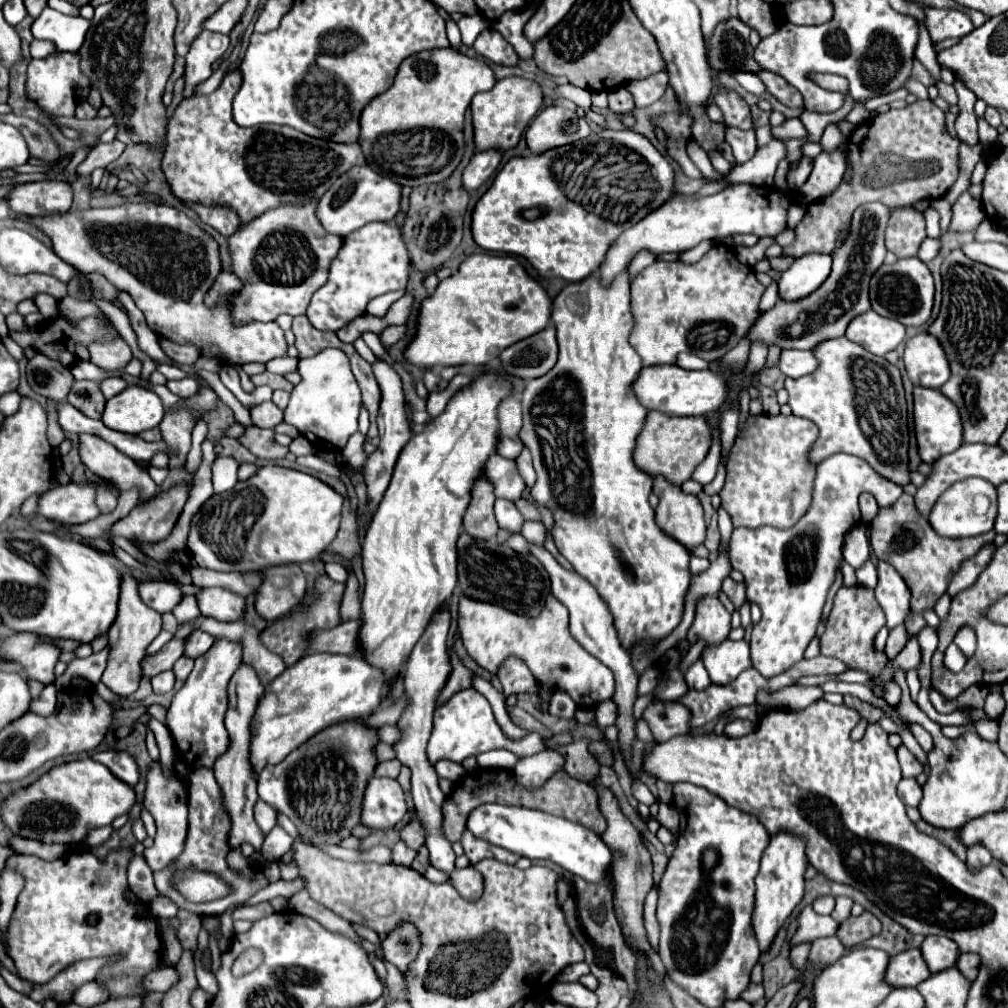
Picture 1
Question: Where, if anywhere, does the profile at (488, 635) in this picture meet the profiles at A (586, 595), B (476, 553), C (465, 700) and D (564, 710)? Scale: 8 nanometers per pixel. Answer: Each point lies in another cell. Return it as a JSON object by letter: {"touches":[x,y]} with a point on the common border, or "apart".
{"A":{"touches":[583,646]},"B":{"touches":[507,608]},"C":"apart","D":{"touches":[568,695]}}

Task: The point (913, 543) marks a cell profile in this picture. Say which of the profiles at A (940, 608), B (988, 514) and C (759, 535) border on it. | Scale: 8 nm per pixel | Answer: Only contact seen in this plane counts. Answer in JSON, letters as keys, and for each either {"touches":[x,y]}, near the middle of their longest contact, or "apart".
{"A":{"touches":[938,599]},"B":{"touches":[953,538]},"C":{"touches":[893,503]}}

